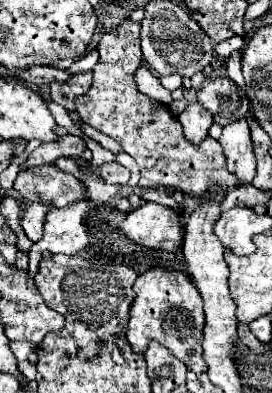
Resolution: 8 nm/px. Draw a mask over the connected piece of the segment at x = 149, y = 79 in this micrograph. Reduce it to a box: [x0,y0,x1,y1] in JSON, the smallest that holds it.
[135,66,171,104]

